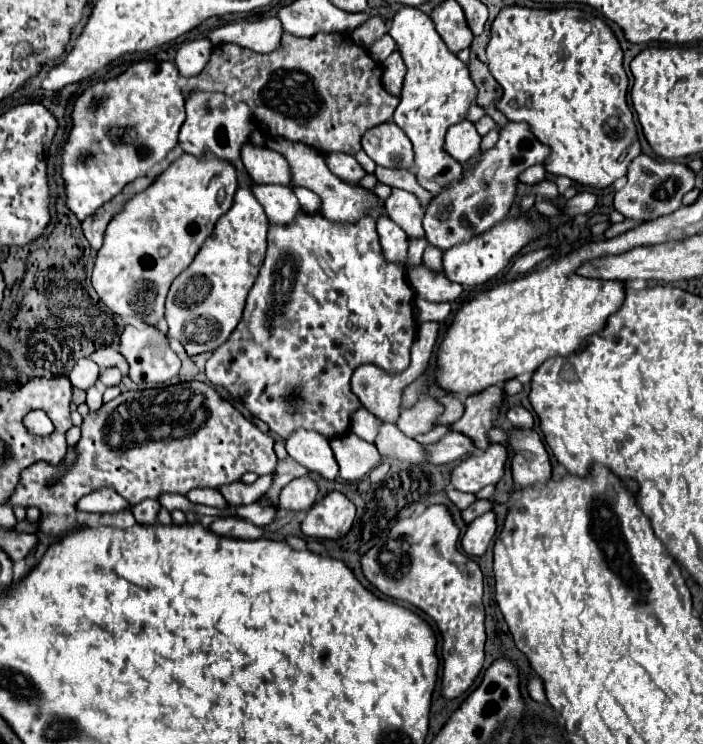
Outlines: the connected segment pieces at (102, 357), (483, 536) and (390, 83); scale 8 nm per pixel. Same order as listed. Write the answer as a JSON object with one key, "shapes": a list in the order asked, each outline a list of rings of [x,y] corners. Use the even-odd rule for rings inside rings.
{"shapes":[[[[104,346],[104,348],[96,350],[90,358],[92,358],[102,370],[112,368],[112,366],[118,366],[124,374],[128,372],[128,362],[126,362],[126,358],[124,358],[122,354],[118,354],[118,350],[112,348],[112,346]]],[[[492,510],[482,514],[480,518],[476,518],[468,526],[468,530],[462,538],[464,552],[470,554],[470,556],[484,556],[488,544],[496,536],[496,530],[498,530],[498,524],[496,524],[496,514]]],[[[396,50],[394,54],[390,54],[384,60],[384,74],[382,74],[382,86],[384,86],[384,90],[388,94],[392,94],[392,96],[400,96],[404,76],[406,76],[406,66],[402,62],[400,52]]]]}

